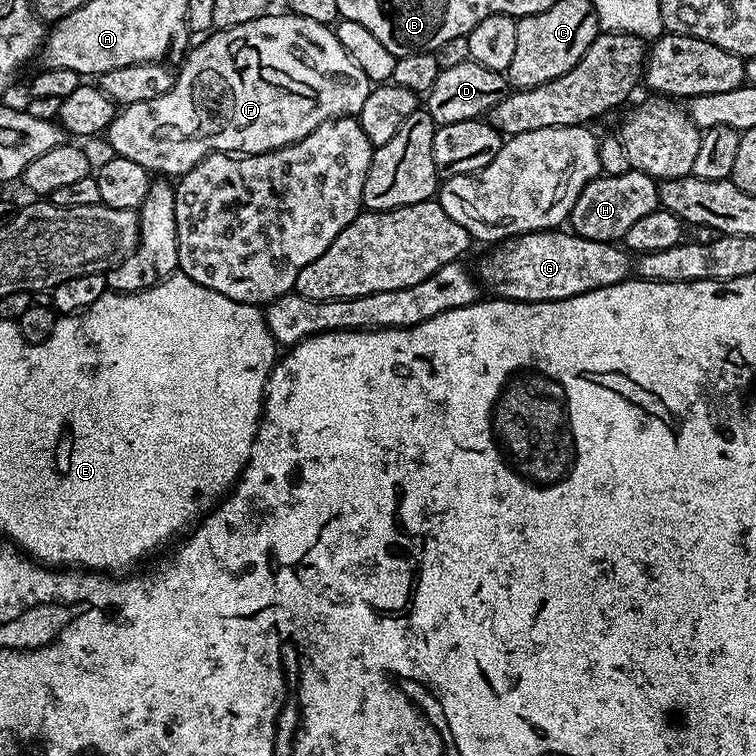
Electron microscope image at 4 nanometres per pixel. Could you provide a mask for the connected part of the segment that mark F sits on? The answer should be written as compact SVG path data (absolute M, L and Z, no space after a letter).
M267 14L257 20L246 22L244 25L233 28L222 28L205 35L204 40L188 57L184 60L180 72L175 73L172 89L158 98L150 98L150 102L134 102L133 104L121 107L112 119L112 124L108 127L106 139L110 146L114 146L116 155L122 158L130 158L130 162L138 162L150 174L159 174L164 178L179 178L192 169L198 162L202 162L206 157L214 152L225 154L247 154L256 156L259 152L273 152L275 148L284 148L287 144L298 142L306 138L322 122L333 120L339 116L356 116L362 110L362 102L366 102L370 91L370 81L358 66L354 66L354 58L342 50L342 42L338 42L335 31L329 25L322 22L313 22L310 18L283 14L284 16L273 16Z

